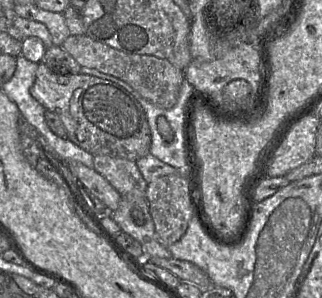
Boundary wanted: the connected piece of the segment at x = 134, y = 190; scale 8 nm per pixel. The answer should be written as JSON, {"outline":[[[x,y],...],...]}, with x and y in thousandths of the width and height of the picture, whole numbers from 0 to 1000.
{"outline":[[[301,520],[289,564],[317,587],[382,664],[450,661],[457,611],[422,544],[388,530]]]}

